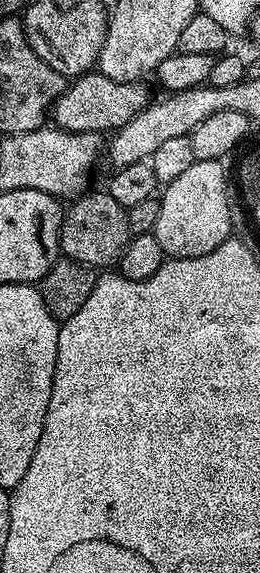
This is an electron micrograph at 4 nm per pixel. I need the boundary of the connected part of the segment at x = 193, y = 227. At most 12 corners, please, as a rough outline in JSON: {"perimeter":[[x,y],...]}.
{"perimeter":[[195,159],[158,199],[163,256],[231,238],[226,165]]}

